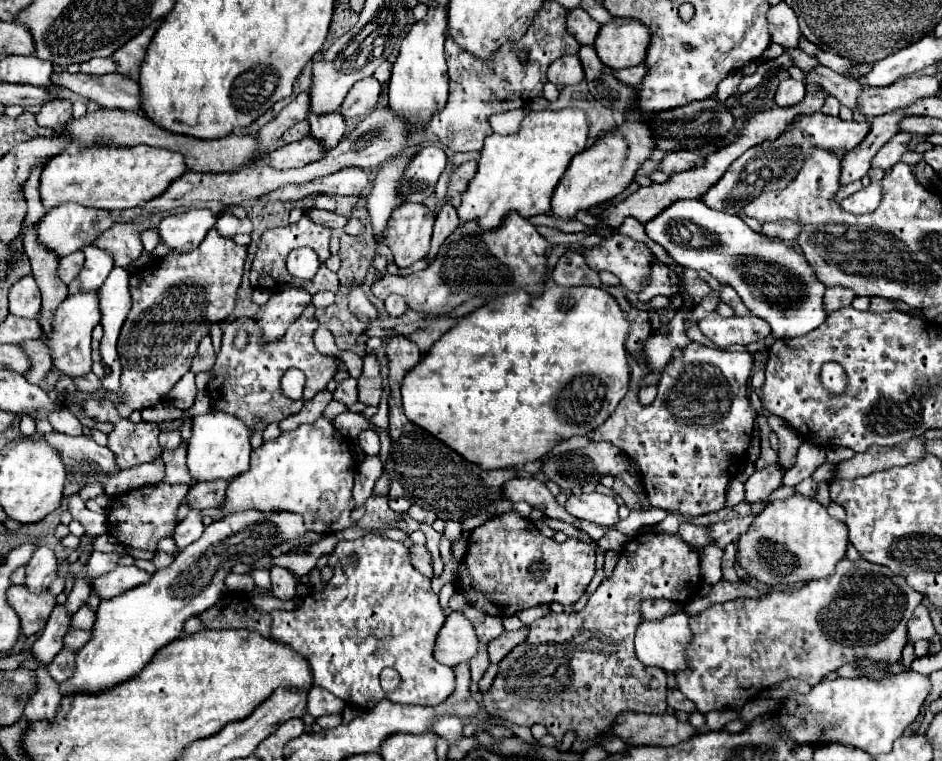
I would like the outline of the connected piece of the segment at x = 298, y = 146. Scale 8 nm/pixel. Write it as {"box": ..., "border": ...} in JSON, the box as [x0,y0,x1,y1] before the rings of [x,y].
{"box":[269,137,325,169],"border":[[[307,137],[305,141],[283,145],[277,151],[269,155],[269,165],[273,169],[293,169],[293,167],[305,167],[325,155],[321,143],[313,137]]]}

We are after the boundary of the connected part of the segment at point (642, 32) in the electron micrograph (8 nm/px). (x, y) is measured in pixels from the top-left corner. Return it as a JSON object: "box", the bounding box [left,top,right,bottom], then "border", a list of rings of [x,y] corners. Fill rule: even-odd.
{"box":[595,19,649,69],"border":[[[613,19],[605,23],[595,39],[599,59],[611,69],[625,69],[643,63],[649,45],[649,27],[635,19]]]}

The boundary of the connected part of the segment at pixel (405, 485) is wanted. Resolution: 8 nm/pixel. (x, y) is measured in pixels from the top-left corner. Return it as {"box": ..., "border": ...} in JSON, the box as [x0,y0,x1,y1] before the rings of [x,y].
{"box":[385,335,515,523],"border":[[[395,335],[393,339],[385,341],[385,355],[387,355],[387,367],[389,367],[389,435],[391,435],[391,453],[387,459],[387,473],[391,479],[389,497],[407,497],[411,503],[423,505],[423,509],[433,511],[439,519],[451,519],[461,523],[469,515],[479,515],[485,511],[485,507],[493,501],[503,499],[501,487],[505,481],[515,477],[513,469],[497,469],[497,471],[485,471],[475,463],[469,463],[455,451],[451,451],[447,445],[431,437],[421,427],[407,421],[403,407],[401,407],[401,381],[411,371],[419,359],[421,353],[413,341],[407,337]]]}

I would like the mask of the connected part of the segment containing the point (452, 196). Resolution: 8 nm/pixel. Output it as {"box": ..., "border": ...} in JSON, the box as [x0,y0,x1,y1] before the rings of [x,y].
{"box":[447,161,477,207],"border":[[[467,161],[467,163],[459,165],[459,167],[455,169],[455,173],[451,175],[447,197],[449,197],[449,203],[451,203],[453,207],[457,207],[457,205],[461,203],[461,193],[467,189],[467,185],[469,185],[469,181],[473,179],[475,171],[477,171],[477,161]]]}

